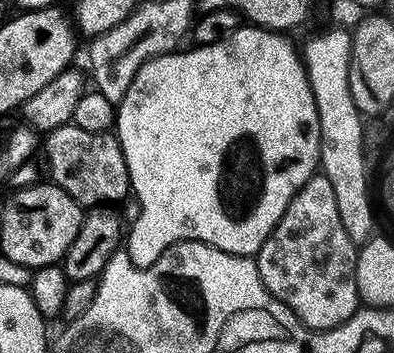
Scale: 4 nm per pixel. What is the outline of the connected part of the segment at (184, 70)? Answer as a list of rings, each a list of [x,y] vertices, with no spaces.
[[[250,23],[240,24],[236,29],[222,37],[217,43],[195,45],[182,51],[172,51],[148,60],[136,73],[133,83],[125,91],[123,100],[117,105],[119,114],[115,117],[114,132],[121,143],[121,151],[125,155],[125,167],[129,169],[131,193],[139,200],[139,214],[135,222],[125,233],[125,251],[137,269],[147,269],[162,253],[180,241],[203,241],[226,253],[238,257],[251,257],[258,254],[259,248],[269,239],[269,235],[277,227],[281,215],[285,215],[285,207],[305,187],[310,177],[316,176],[319,164],[319,116],[317,103],[313,99],[313,91],[309,87],[307,69],[303,66],[303,58],[297,45],[290,41],[290,36],[274,29],[261,29]]]

